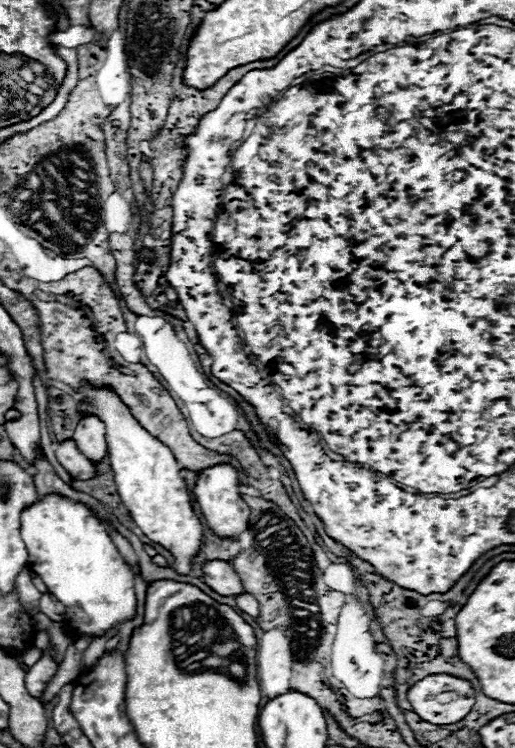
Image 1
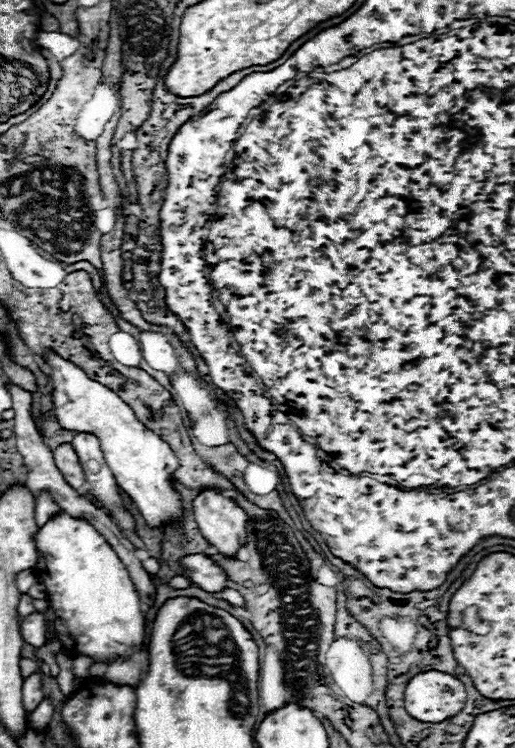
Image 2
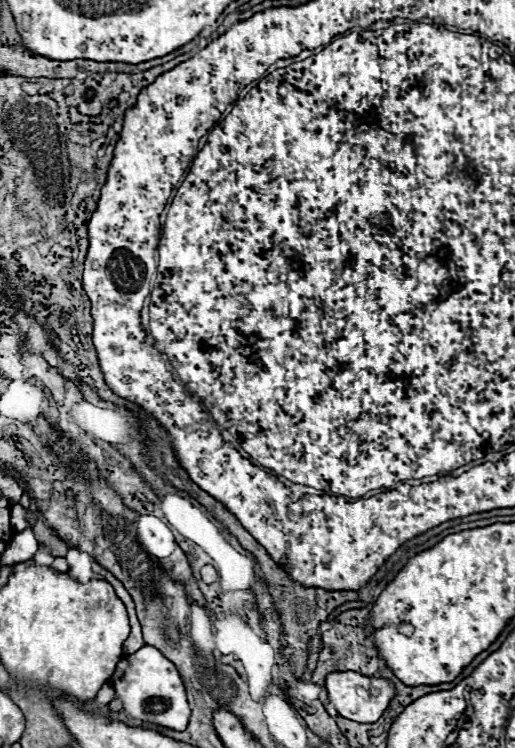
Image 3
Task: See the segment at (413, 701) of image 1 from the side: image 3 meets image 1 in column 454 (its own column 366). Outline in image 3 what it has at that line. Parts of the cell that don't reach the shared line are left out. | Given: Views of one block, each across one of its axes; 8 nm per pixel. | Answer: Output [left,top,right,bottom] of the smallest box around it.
[326,672,394,722]

